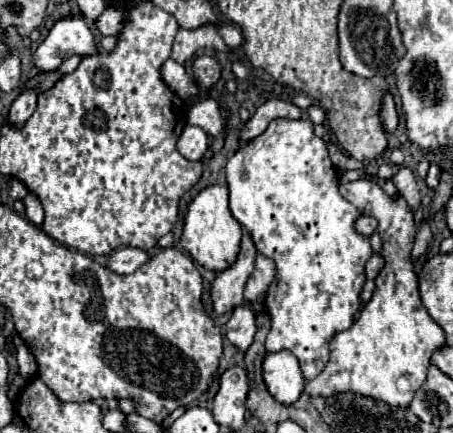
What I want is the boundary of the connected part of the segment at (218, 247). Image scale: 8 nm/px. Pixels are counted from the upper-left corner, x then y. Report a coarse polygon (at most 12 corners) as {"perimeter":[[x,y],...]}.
{"perimeter":[[225,185],[189,205],[183,249],[209,271],[237,259],[243,227]]}

